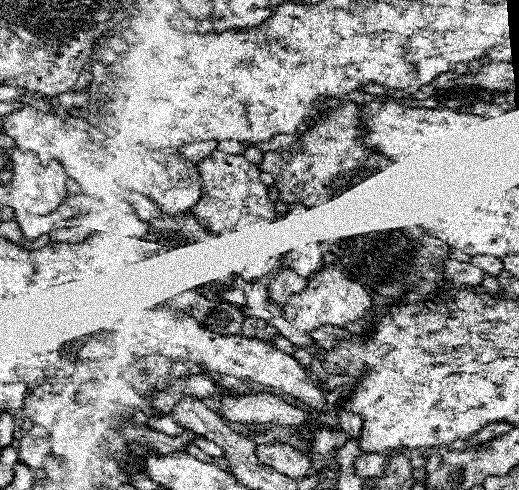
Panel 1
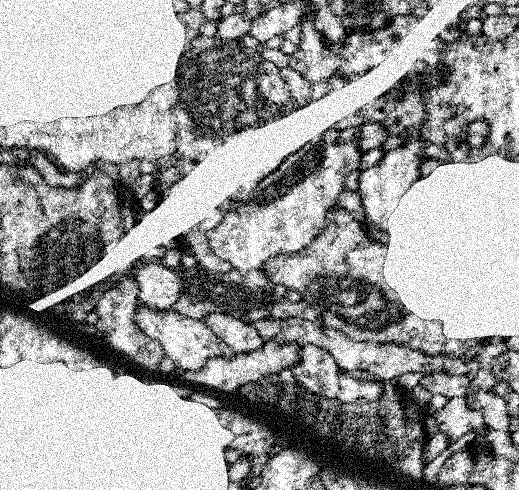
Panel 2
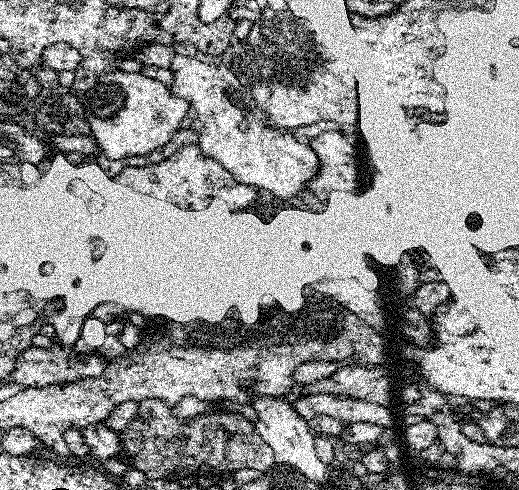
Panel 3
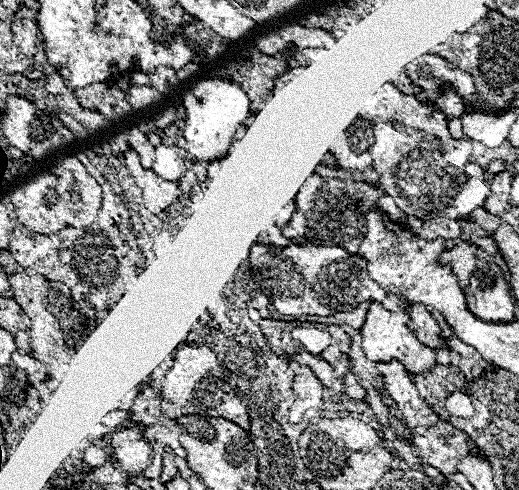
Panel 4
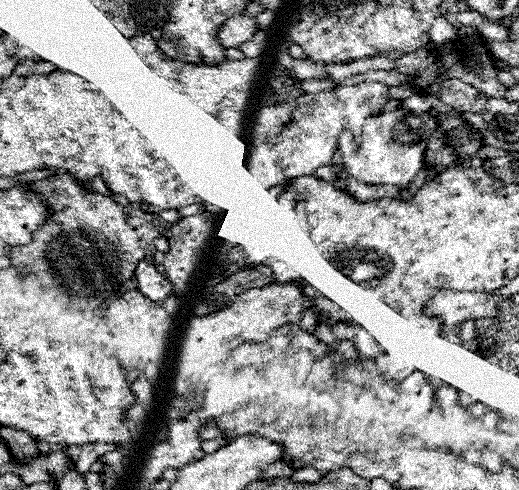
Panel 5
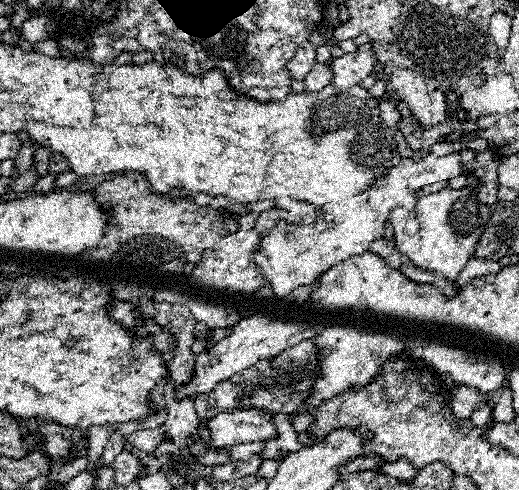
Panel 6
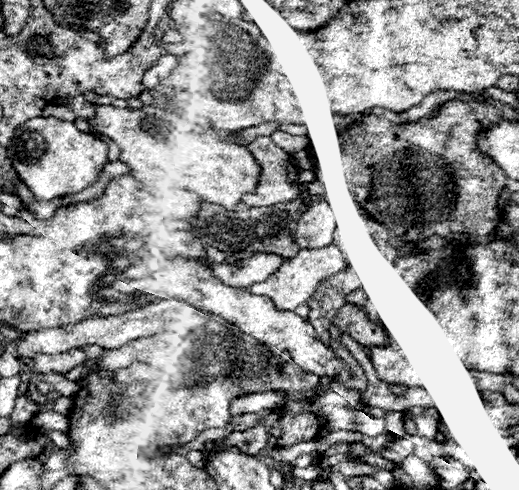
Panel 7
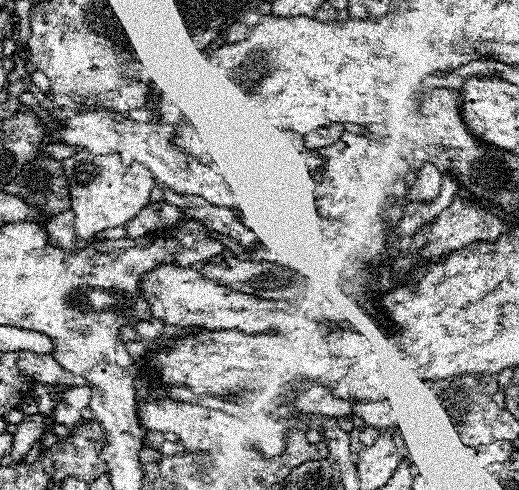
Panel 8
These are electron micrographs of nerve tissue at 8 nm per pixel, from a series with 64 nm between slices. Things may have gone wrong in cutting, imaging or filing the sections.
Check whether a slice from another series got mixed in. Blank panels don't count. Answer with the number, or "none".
4

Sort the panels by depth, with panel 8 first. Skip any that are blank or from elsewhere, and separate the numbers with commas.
8, 1, 5, 6, 3, 7, 2

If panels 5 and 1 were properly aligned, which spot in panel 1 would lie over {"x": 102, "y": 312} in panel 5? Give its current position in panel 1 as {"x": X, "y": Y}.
{"x": 369, "y": 298}

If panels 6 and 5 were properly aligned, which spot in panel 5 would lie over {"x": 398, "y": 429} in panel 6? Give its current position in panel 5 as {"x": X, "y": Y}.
{"x": 301, "y": 442}

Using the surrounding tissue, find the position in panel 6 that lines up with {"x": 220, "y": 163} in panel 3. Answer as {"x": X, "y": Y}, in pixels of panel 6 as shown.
{"x": 340, "y": 263}

